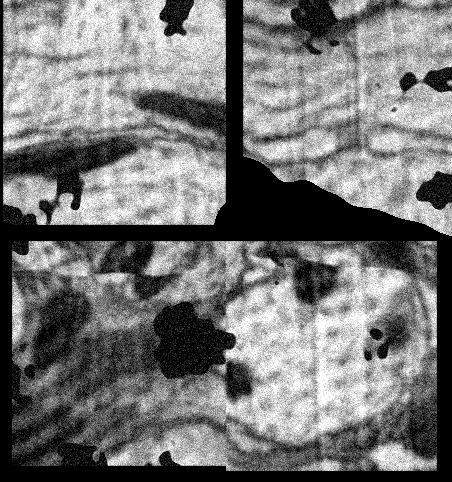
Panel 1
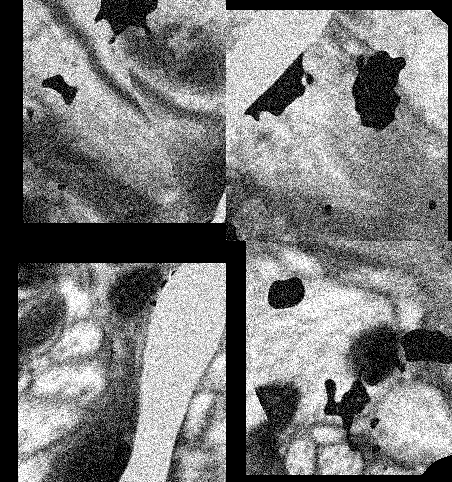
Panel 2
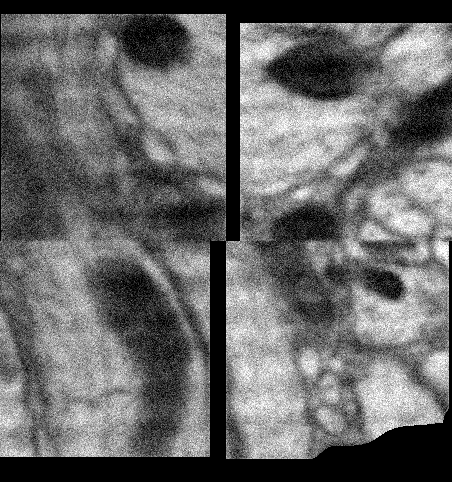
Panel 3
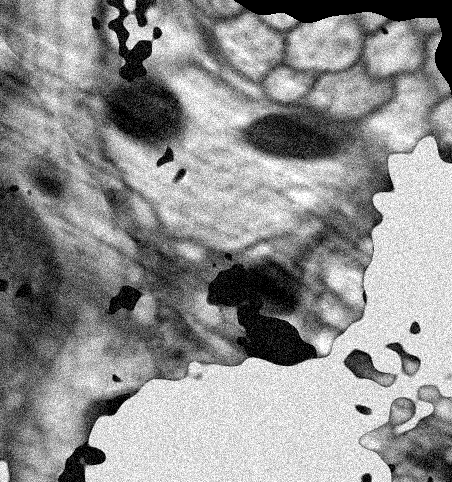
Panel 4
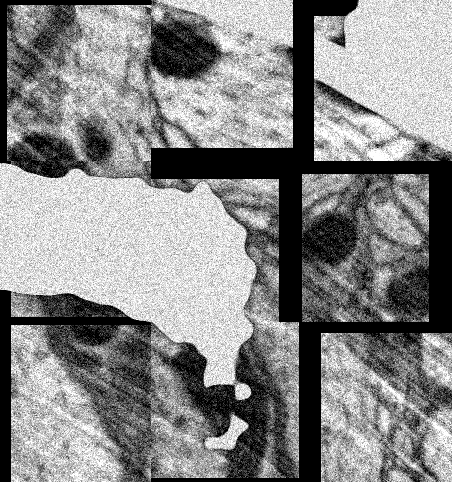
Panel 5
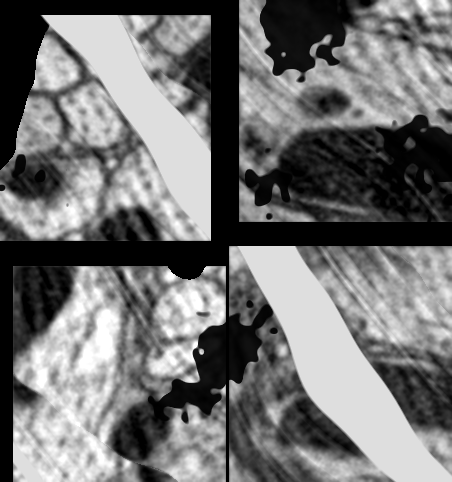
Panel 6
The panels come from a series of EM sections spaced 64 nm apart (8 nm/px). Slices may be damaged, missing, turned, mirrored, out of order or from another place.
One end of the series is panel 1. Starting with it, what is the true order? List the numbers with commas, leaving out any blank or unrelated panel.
1, 2, 3, 4, 5, 6

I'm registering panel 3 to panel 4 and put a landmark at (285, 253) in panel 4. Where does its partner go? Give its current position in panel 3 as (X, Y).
(326, 194)

